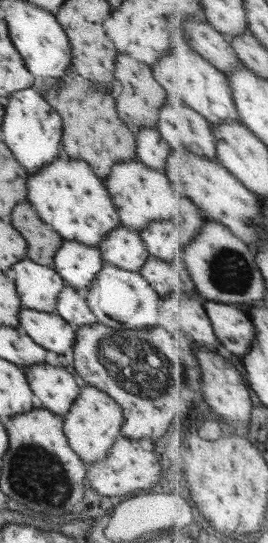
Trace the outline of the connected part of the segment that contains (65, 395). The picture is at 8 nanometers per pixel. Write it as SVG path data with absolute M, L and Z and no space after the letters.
M46 363L22 368L36 404L65 416L69 406L77 399L81 383L63 367L49 366Z

